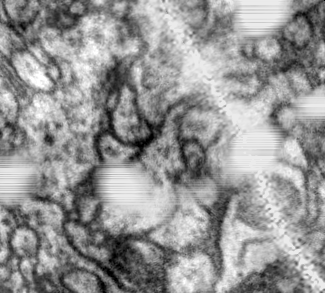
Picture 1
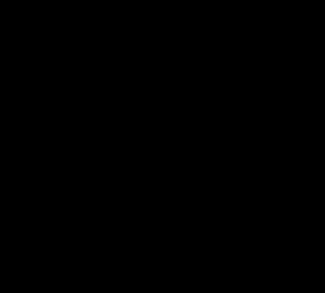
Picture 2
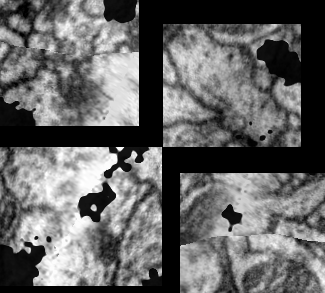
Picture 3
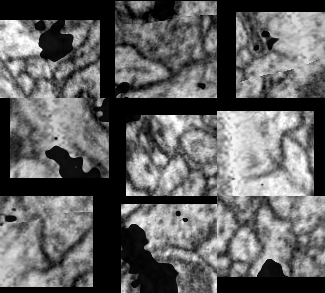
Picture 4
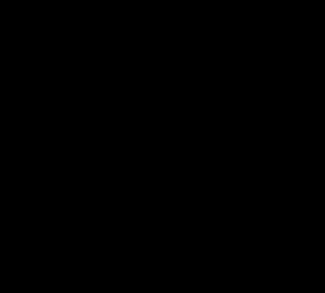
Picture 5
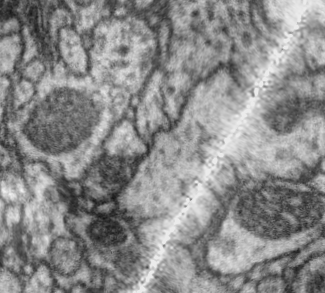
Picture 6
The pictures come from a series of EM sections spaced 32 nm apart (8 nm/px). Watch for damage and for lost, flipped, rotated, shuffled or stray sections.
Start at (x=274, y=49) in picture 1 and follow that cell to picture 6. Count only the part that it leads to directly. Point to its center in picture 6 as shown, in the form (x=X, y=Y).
(x=318, y=50)

